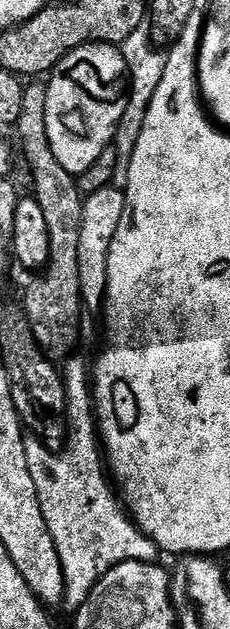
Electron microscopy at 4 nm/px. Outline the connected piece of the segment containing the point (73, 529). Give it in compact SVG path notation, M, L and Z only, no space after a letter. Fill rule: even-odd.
M71 356L62 367L63 387L67 397L67 445L56 452L45 448L41 440L34 436L24 437L25 456L29 460L29 476L37 484L37 500L41 500L41 512L49 532L53 532L53 544L57 544L57 556L61 556L61 568L65 572L66 605L71 608L82 606L83 601L93 592L104 576L117 564L126 562L155 562L161 551L148 534L135 525L134 518L117 497L101 453L101 430L97 425L97 415L93 405L93 378L89 373L89 362Z

